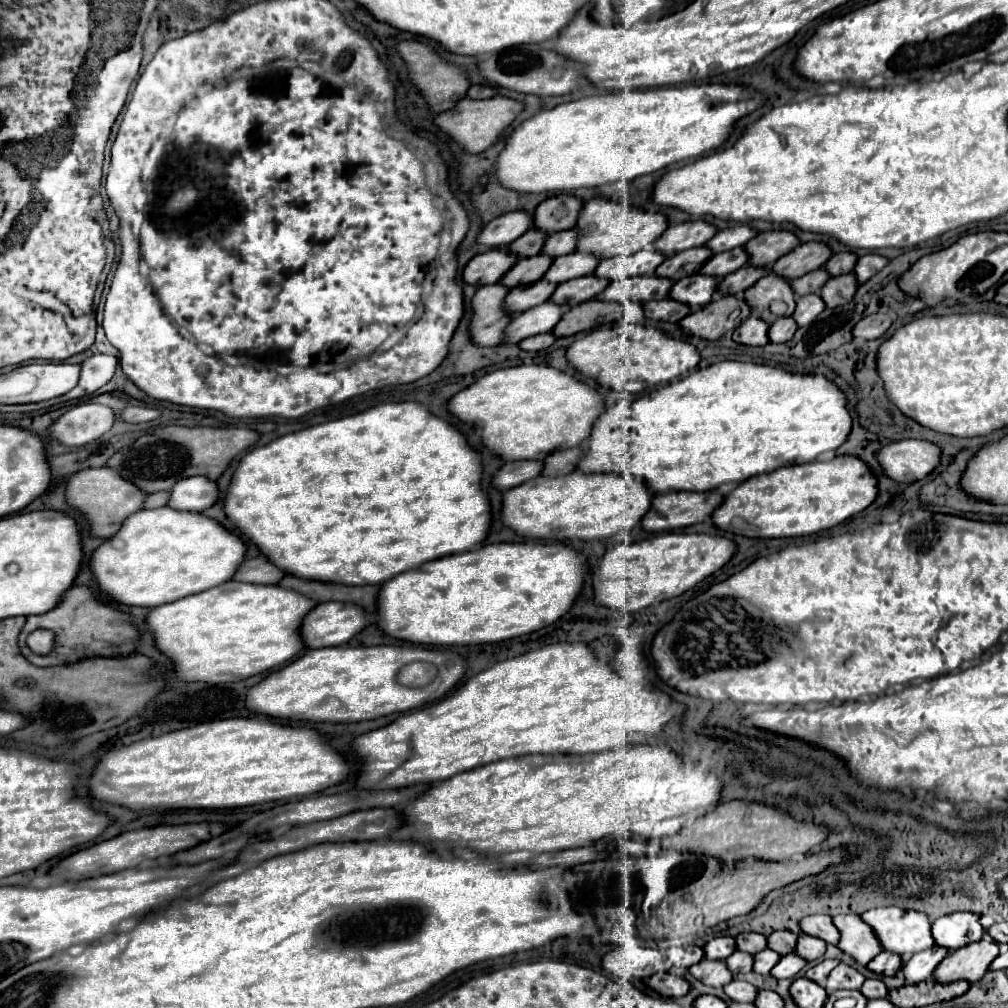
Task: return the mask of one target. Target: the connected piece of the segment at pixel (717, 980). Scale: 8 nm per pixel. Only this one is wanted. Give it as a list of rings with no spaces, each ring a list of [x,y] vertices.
[[[703,959],[697,965],[689,967],[689,973],[709,987],[721,988],[731,982],[733,975],[727,968],[725,961]]]

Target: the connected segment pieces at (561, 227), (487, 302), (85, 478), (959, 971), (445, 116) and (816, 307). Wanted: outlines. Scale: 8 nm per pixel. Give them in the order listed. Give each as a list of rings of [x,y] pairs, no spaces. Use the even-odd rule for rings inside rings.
[[[567,193],[549,197],[543,203],[539,203],[537,209],[531,213],[533,229],[539,229],[547,235],[573,229],[577,223],[581,205],[583,203],[579,199],[575,199],[573,195],[567,195]]]
[[[499,283],[483,285],[475,291],[471,299],[473,317],[469,323],[469,337],[475,345],[495,347],[503,341],[503,329],[507,321],[511,321],[511,315],[503,311],[505,293],[507,287]]]
[[[101,467],[101,469],[85,469],[85,471],[77,471],[69,477],[67,487],[65,487],[65,501],[67,505],[71,505],[73,509],[81,511],[85,515],[85,519],[89,521],[89,531],[93,537],[99,539],[109,539],[113,537],[121,523],[135,511],[143,509],[143,501],[145,501],[145,493],[135,489],[133,483],[125,481],[123,477],[119,477],[119,473],[115,473],[113,469]]]
[[[983,937],[981,941],[965,945],[963,949],[949,951],[947,957],[939,963],[939,969],[935,969],[933,979],[937,983],[953,983],[953,981],[975,983],[987,973],[991,961],[997,955],[999,945],[993,939]]]
[[[491,97],[491,99],[483,99],[483,101],[473,101],[473,99],[461,99],[457,101],[457,105],[449,111],[443,111],[435,117],[435,125],[447,133],[465,153],[481,153],[485,149],[489,149],[499,133],[513,123],[513,119],[521,113],[523,105],[515,99],[507,99],[507,97]]]
[[[805,295],[805,297],[797,297],[797,307],[793,311],[793,319],[799,327],[803,325],[809,325],[811,321],[815,321],[815,317],[825,309],[823,301],[819,295]]]

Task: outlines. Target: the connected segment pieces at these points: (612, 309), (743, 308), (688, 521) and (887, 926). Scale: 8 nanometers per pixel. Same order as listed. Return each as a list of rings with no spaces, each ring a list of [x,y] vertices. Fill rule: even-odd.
[[[591,299],[567,309],[561,321],[553,327],[555,337],[571,337],[581,331],[589,331],[595,327],[611,325],[619,321],[623,309],[619,303],[603,303],[599,299]]]
[[[721,297],[697,311],[691,311],[687,317],[683,317],[683,321],[679,321],[679,327],[689,337],[715,341],[723,333],[739,327],[749,315],[751,315],[751,309],[743,299]]]
[[[669,491],[659,493],[651,501],[651,509],[641,519],[641,529],[649,533],[677,531],[701,521],[707,521],[713,509],[723,501],[715,491],[689,493]]]
[[[881,907],[865,911],[861,919],[873,929],[885,951],[901,957],[911,957],[935,945],[931,937],[931,923],[925,913]]]

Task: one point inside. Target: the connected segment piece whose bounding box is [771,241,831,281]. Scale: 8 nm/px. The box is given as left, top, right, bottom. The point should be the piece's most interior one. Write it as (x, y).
(810, 256)

